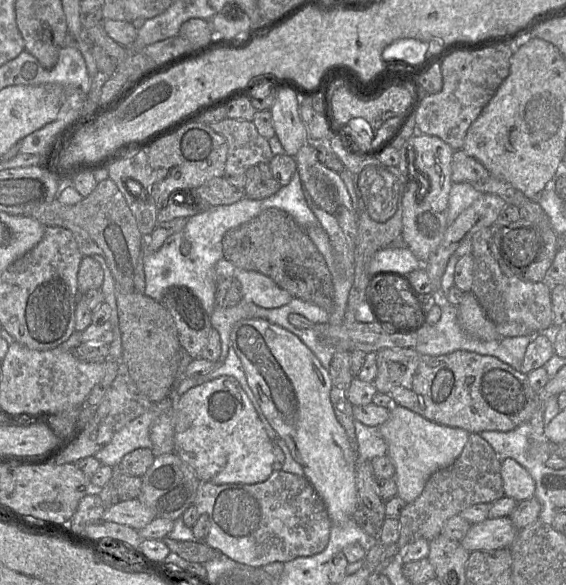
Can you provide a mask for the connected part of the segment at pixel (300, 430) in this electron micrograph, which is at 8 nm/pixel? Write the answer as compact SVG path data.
M262 318L243 319L235 323L231 329L230 341L266 419L285 441L293 459L301 465L305 478L323 500L331 524L343 526L359 509L355 475L357 453L335 415L328 370L295 334Z

